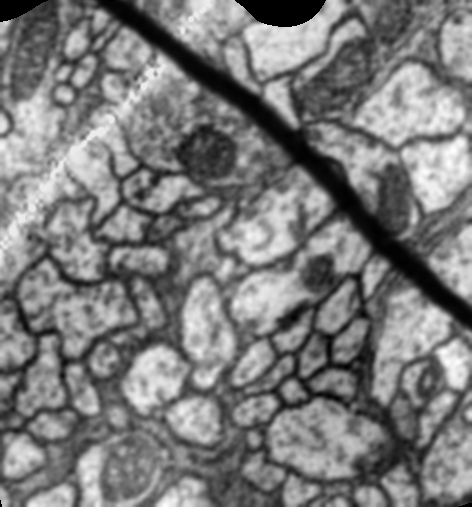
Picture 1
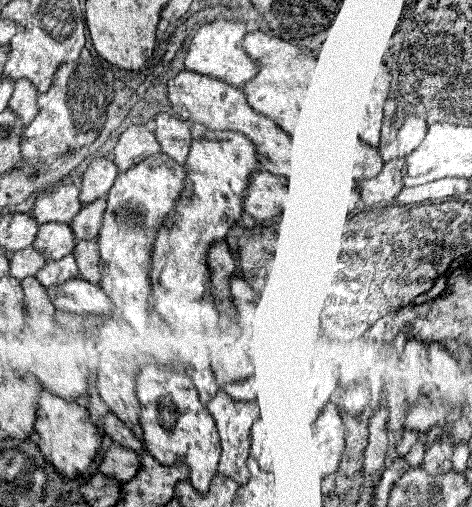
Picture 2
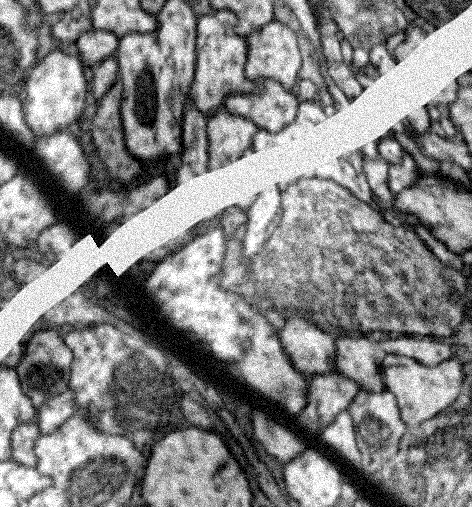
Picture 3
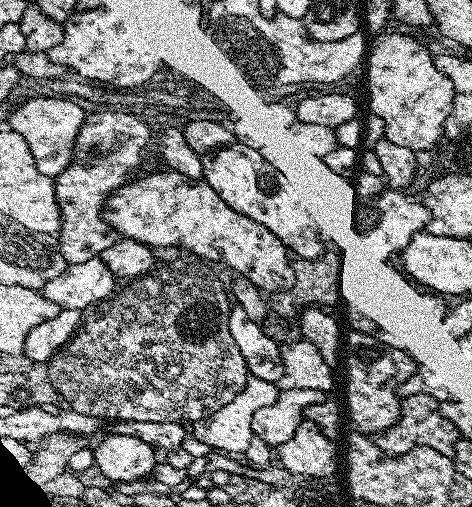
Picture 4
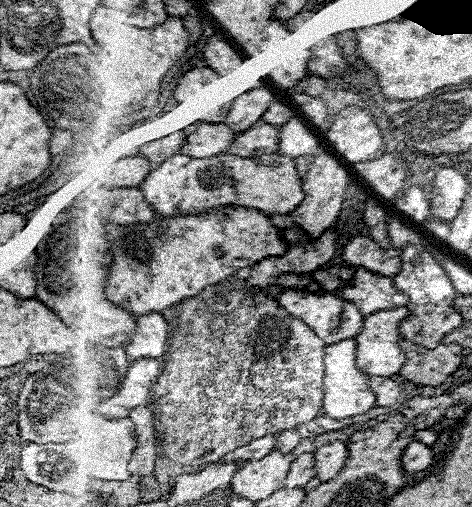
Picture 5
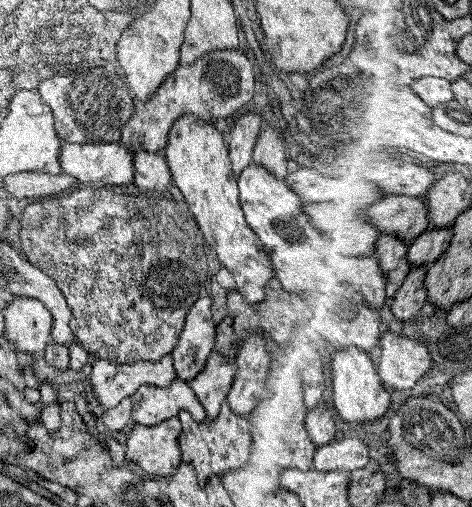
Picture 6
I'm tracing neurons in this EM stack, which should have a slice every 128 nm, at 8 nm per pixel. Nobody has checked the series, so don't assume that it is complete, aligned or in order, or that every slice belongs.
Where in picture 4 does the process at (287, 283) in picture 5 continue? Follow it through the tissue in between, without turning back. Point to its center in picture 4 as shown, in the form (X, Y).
(243, 289)

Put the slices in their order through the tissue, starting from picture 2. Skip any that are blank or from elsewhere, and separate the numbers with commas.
2, 3, 4, 6, 1, 5

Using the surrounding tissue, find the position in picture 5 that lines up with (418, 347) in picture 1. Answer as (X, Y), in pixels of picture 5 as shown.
(136, 33)

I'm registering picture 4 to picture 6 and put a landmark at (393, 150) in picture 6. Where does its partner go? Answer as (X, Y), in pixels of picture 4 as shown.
(296, 89)

